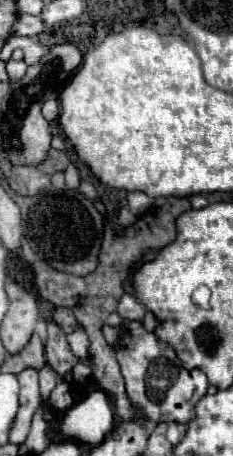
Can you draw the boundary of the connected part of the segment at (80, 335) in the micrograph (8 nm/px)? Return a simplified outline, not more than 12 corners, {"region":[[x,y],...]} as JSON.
{"region":[[82,326],[70,336],[68,344],[80,358],[88,358],[88,336]]}

